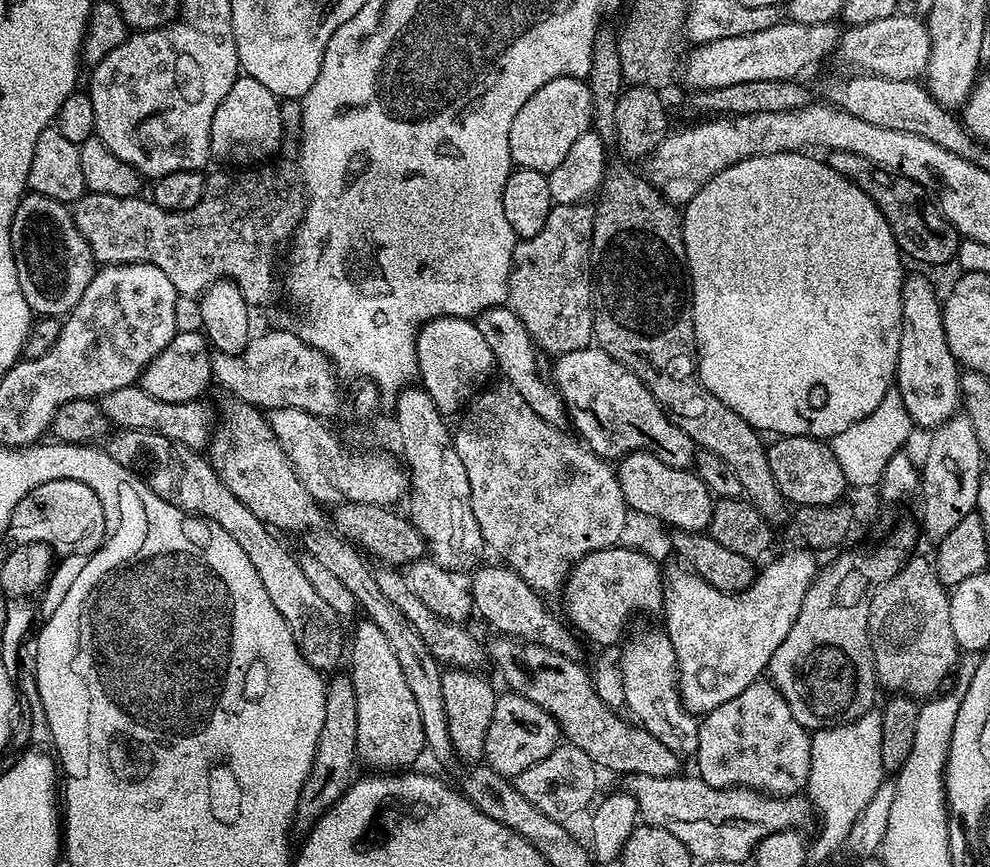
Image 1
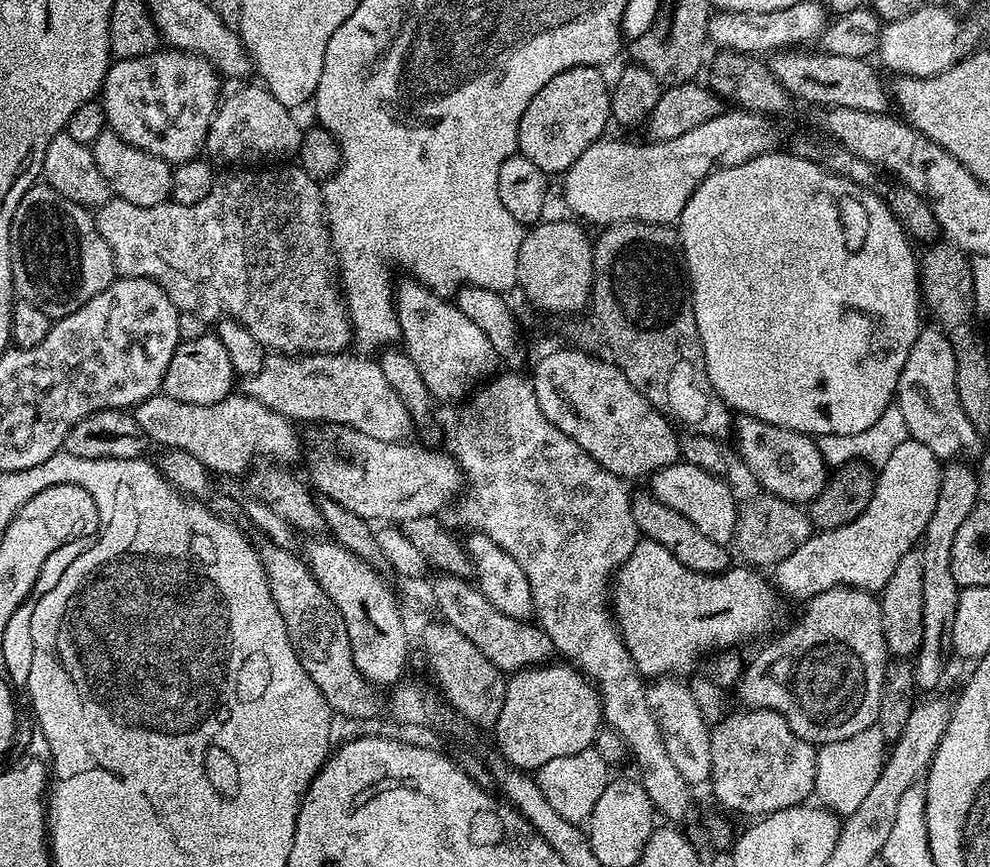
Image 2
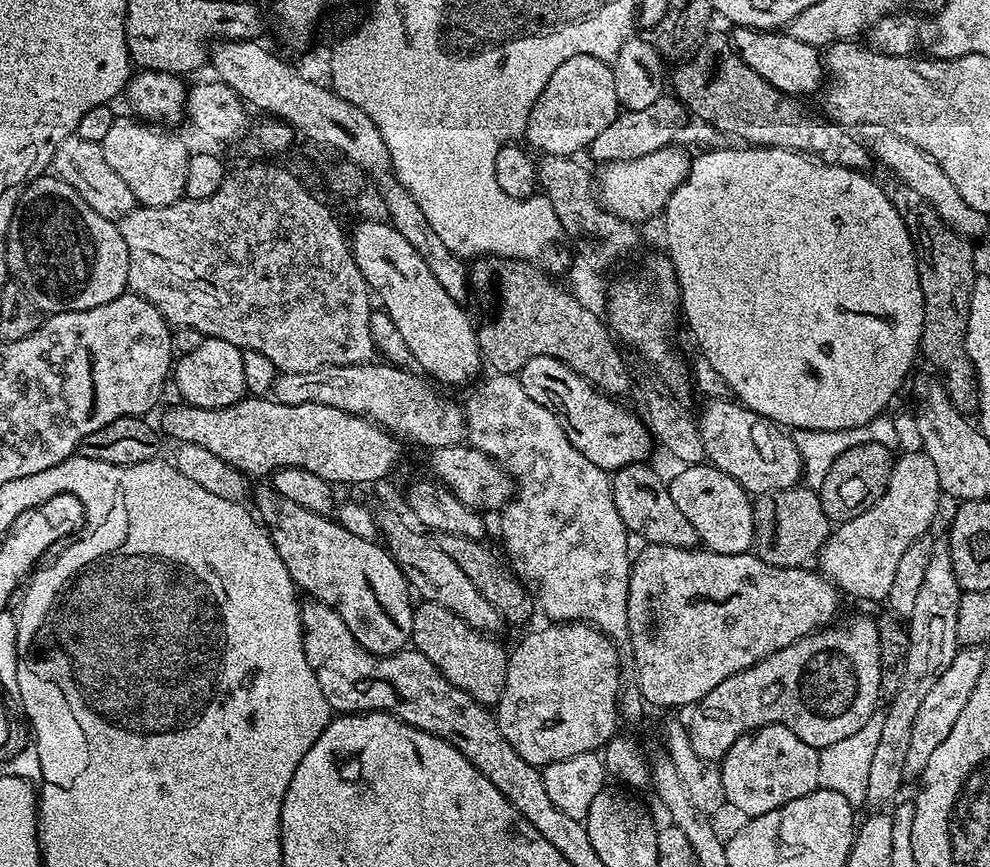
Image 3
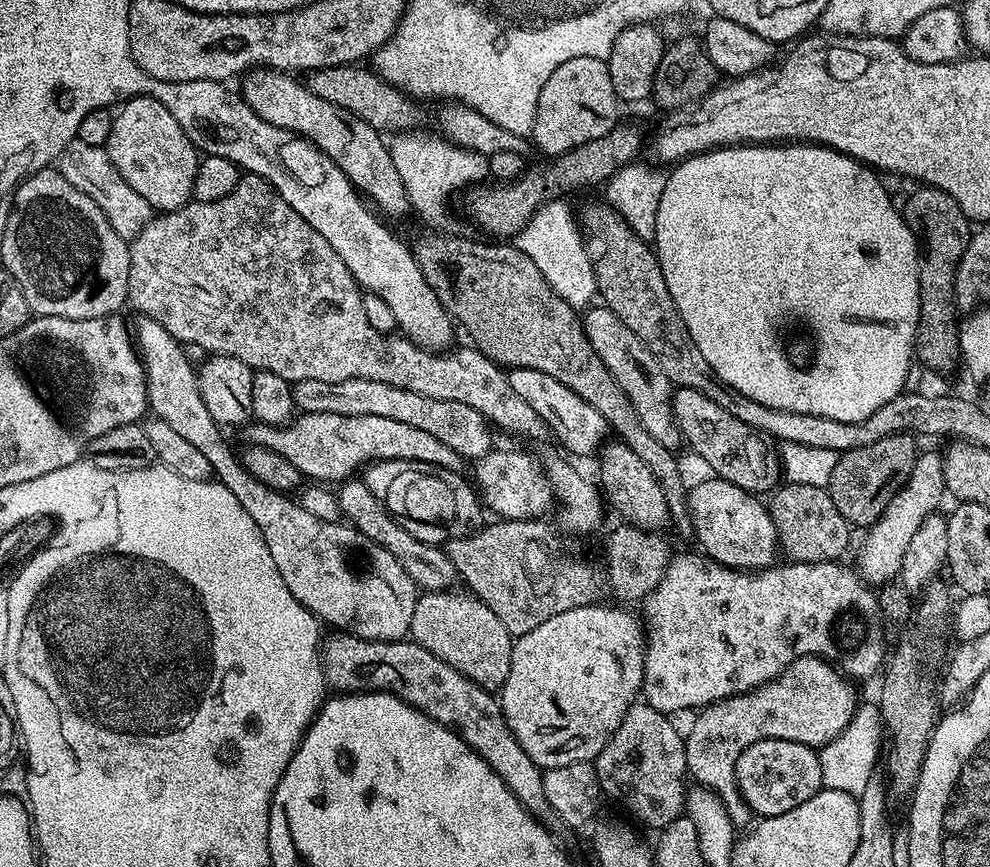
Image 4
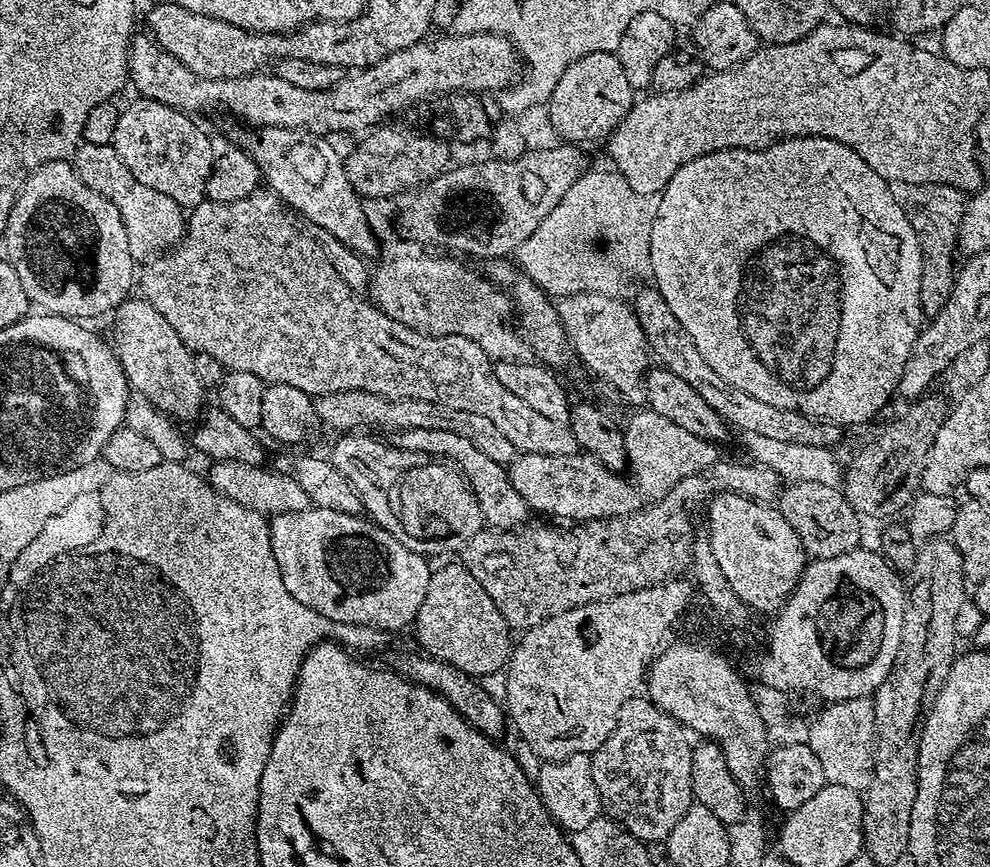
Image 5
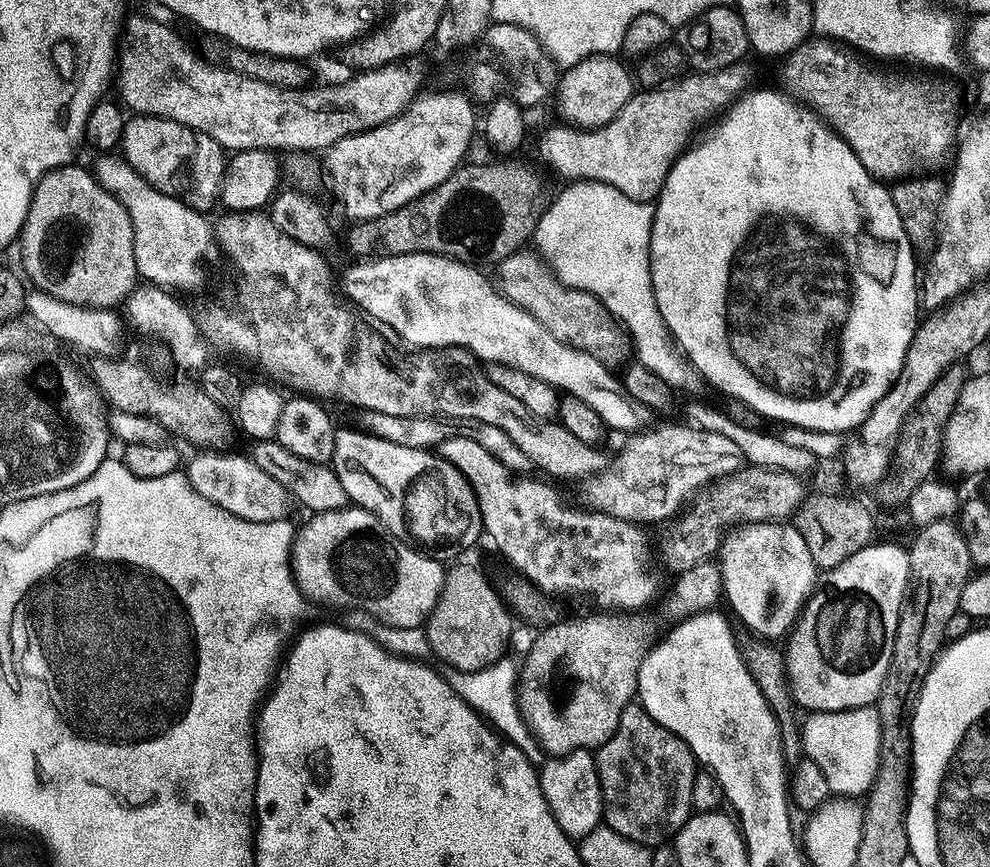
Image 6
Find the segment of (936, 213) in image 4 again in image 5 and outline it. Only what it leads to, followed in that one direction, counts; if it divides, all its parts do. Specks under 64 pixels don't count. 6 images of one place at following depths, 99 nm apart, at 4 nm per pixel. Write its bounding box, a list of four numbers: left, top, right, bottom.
[902,184,965,317]

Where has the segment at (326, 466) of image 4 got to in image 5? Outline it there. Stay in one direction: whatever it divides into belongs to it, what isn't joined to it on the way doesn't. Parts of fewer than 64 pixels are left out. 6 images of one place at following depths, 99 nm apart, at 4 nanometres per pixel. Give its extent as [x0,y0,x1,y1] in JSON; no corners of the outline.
[399,428,530,530]

